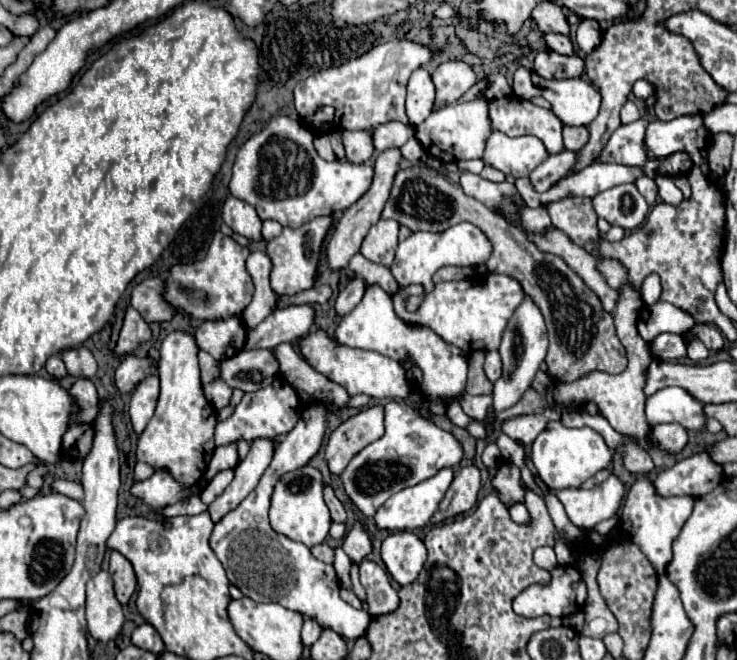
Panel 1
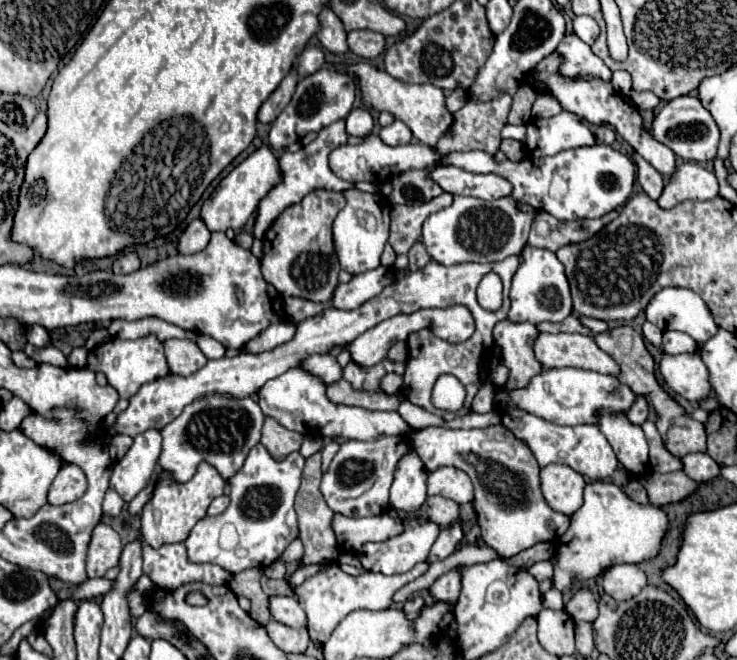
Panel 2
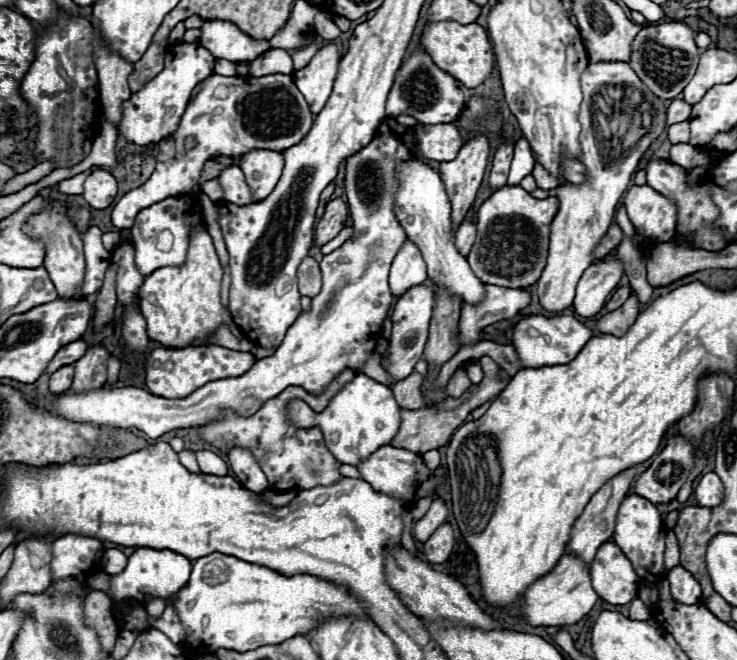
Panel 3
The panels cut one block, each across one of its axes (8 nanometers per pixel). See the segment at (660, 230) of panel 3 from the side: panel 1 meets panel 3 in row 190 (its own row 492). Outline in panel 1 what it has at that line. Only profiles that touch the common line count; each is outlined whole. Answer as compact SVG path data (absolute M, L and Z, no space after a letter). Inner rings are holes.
M638 476L636 482L630 486L622 504L620 526L628 534L628 538L634 544L638 544L638 548L644 552L644 556L650 560L650 564L658 574L666 574L666 566L672 560L672 542L680 534L684 522L688 520L688 514L692 514L692 506L694 506L694 498L690 496L664 498L656 494L656 488L652 486L652 480L648 476Z

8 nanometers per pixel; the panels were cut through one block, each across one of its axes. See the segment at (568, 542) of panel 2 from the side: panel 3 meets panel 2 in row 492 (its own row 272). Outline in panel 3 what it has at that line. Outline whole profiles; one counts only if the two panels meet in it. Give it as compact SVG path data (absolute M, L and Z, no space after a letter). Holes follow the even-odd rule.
M620 258L602 260L588 266L576 288L574 298L576 314L580 316L598 314L606 298L612 294L612 290L616 290L622 276L624 276L624 264Z

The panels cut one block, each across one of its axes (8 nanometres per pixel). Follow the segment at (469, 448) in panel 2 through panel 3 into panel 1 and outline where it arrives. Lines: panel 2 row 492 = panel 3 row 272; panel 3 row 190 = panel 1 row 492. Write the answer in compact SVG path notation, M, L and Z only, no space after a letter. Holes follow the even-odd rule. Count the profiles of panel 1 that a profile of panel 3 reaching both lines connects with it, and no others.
M504 460L498 464L498 470L492 478L492 486L506 508L510 508L516 502L524 502L526 488L522 486L520 468L516 464L512 464L510 460Z

